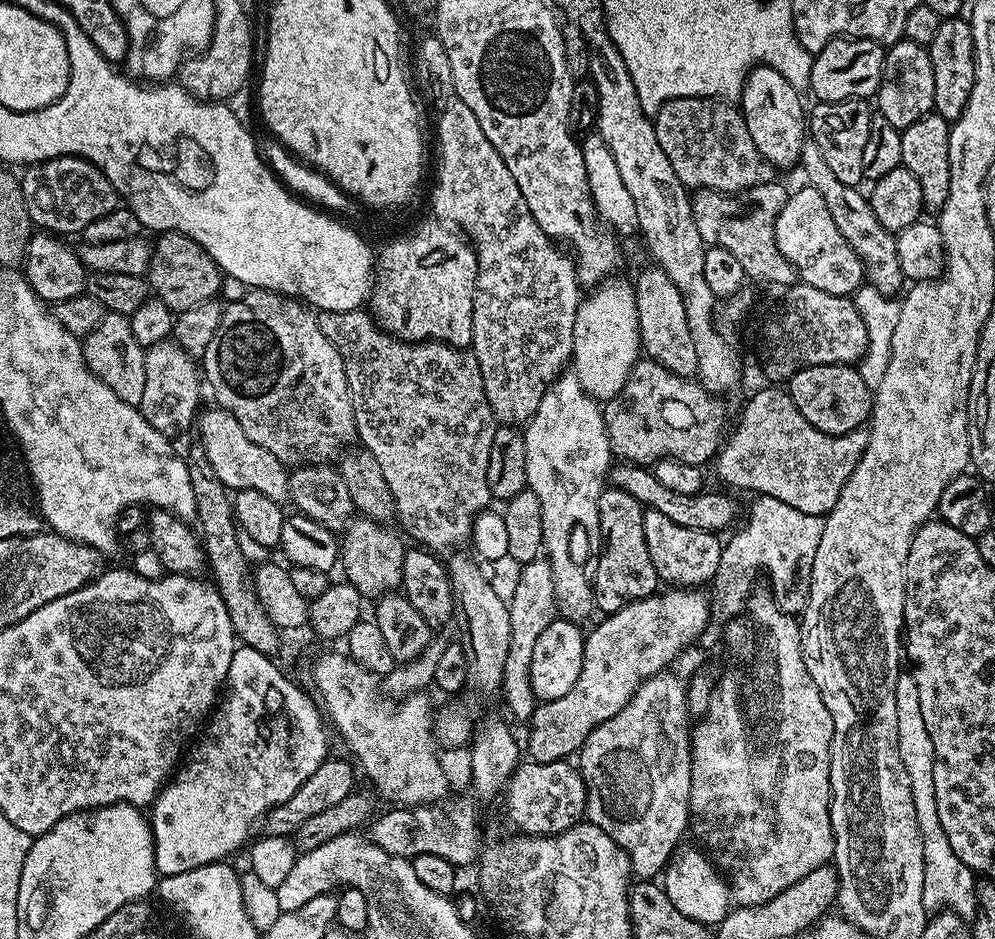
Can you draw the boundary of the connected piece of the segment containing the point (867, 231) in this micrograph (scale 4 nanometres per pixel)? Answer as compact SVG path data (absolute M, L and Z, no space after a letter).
M805 143L800 155L799 167L804 168L805 174L808 175L807 183L816 188L818 194L822 194L827 208L830 209L830 218L834 218L842 238L846 238L846 242L850 242L854 254L858 254L864 267L865 281L874 290L881 292L883 296L895 297L906 284L902 274L902 266L898 262L896 237L886 230L886 226L882 226L882 222L878 222L872 209L871 199L865 193L863 196L857 185L838 182L838 178L831 172L829 164L826 163L826 158L822 158L822 150L818 150L816 144Z

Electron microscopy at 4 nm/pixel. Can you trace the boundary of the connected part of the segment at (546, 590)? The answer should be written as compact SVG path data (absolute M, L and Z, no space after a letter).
M539 558L530 561L519 569L516 585L512 588L512 596L508 600L510 610L510 650L506 650L506 666L502 670L500 688L504 692L504 704L512 711L512 716L521 722L532 718L536 709L537 698L530 686L530 657L534 654L534 646L538 638L550 622L558 618L558 605L554 594L554 574L547 559Z

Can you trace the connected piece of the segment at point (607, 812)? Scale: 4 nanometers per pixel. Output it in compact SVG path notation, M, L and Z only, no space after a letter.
M665 670L654 674L649 680L641 680L638 690L626 702L626 706L622 706L622 710L618 710L618 714L614 714L614 718L610 718L597 726L586 738L583 748L578 753L578 767L584 779L584 784L588 787L587 823L598 826L598 830L602 830L614 840L616 845L628 856L628 865L632 867L633 873L641 881L651 881L663 873L672 853L675 852L685 839L683 838L684 832L686 836L690 828L688 807L690 806L690 774L692 773L692 765L690 763L690 723L688 724L690 722L690 715L687 708L685 689L685 681L680 681L672 673L672 670Z

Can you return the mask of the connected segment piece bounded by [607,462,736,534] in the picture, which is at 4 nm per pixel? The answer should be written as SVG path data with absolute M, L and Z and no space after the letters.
M613 463L608 469L607 483L613 488L630 494L630 498L643 504L645 509L658 510L658 514L670 518L670 522L678 522L678 526L690 526L690 530L724 534L732 528L730 526L736 520L736 504L727 496L729 495L727 491L724 493L702 490L698 494L674 494L674 490L669 490L668 487L662 486L662 482L658 482L656 473L651 467L643 464Z

